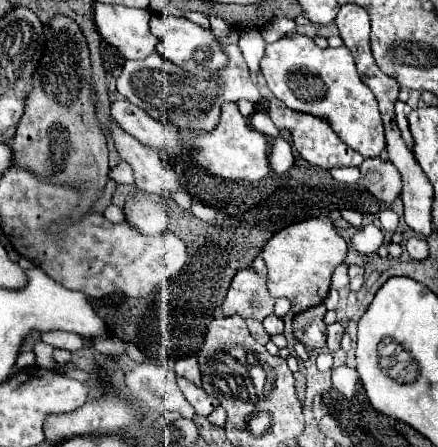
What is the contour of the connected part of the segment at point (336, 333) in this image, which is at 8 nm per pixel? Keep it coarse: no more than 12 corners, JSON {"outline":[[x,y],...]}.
{"outline":[[340,323],[328,325],[330,351],[340,349],[344,327]]}

